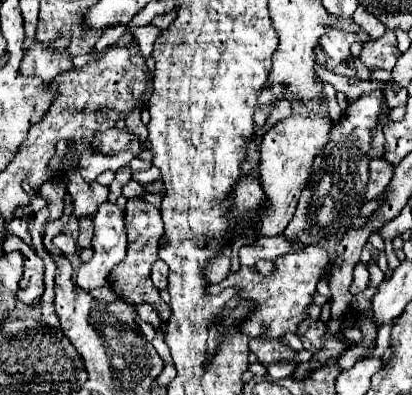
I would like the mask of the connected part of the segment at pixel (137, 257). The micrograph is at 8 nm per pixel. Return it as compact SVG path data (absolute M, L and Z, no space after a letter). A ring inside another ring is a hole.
M128 199L124 213L126 213L126 233L128 233L128 255L120 265L112 269L110 287L126 303L132 303L132 305L150 303L152 305L150 269L154 261L158 259L158 237L164 231L160 211L152 203L146 203L142 199Z

